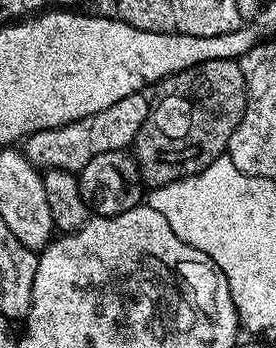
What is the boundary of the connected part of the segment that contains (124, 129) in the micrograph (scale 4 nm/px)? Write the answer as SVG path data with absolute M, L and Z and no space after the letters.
M147 94L122 97L122 101L110 105L110 109L102 109L102 113L82 117L78 121L66 123L63 127L55 127L49 131L33 131L23 144L22 150L38 169L79 173L89 161L98 157L98 153L131 148L146 121L149 106L150 99Z

